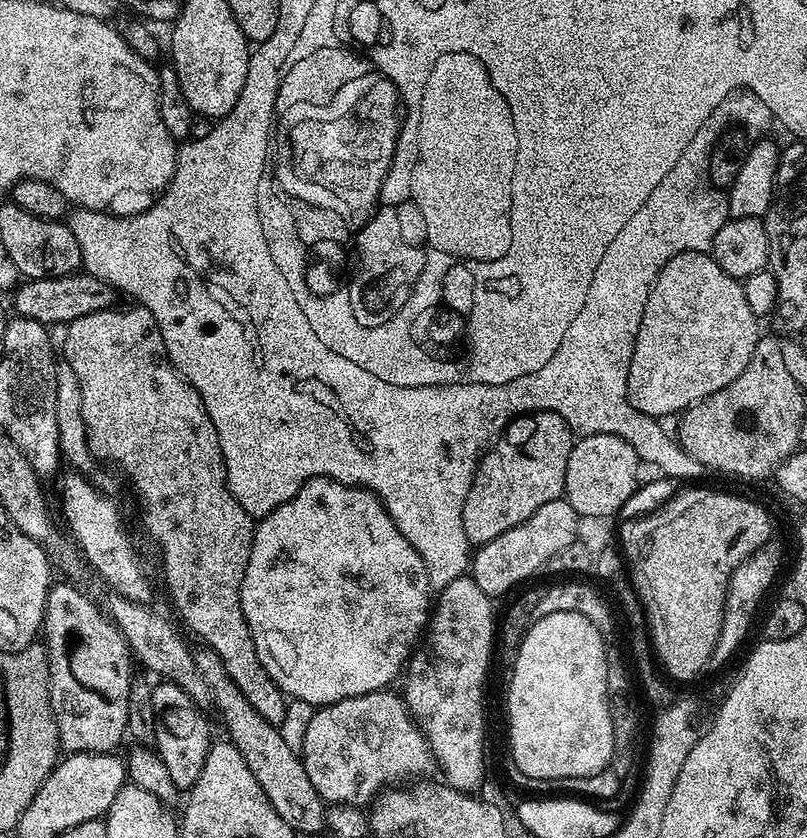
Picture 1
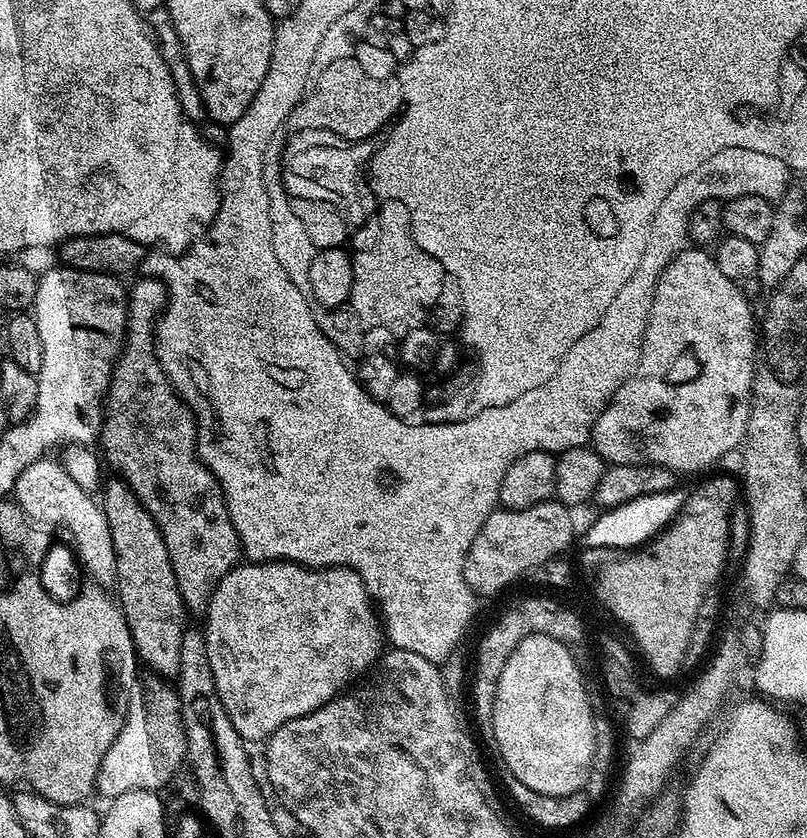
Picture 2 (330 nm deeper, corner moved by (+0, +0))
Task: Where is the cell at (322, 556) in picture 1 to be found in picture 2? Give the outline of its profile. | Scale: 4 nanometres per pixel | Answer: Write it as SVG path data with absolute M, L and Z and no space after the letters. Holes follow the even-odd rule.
M273 560L271 562L241 562L230 569L226 578L218 582L214 594L210 598L206 615L203 617L202 631L206 638L206 650L210 658L210 670L214 670L214 686L218 690L218 698L234 726L245 742L252 740L267 741L269 736L286 722L299 716L318 710L326 702L335 700L349 687L351 680L367 673L382 655L386 637L382 627L381 617L374 607L374 601L368 595L368 587L354 570L349 568L306 568L302 564L294 564L290 560Z

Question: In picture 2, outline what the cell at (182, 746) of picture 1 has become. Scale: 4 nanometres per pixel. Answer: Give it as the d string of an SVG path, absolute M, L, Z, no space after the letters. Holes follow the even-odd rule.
M112 478L107 484L108 481L102 488L102 507L106 514L106 522L110 524L110 534L114 538L114 592L130 626L136 655L143 663L145 660L152 667L149 669L155 675L175 677L178 670L178 654L182 650L182 634L186 627L186 609L184 599L180 597L178 582L174 578L166 542L162 542L162 534L154 518L150 518L150 514L140 505L136 495L128 489L123 480Z

